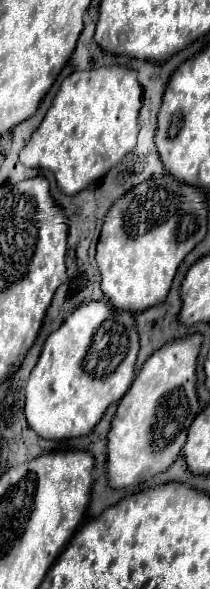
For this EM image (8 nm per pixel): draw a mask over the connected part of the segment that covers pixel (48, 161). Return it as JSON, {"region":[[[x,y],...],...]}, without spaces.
{"region":[[[110,65],[68,75],[32,139],[20,151],[24,167],[48,169],[54,173],[62,193],[76,195],[90,183],[100,181],[136,145],[138,109],[142,87],[130,67]]]}

